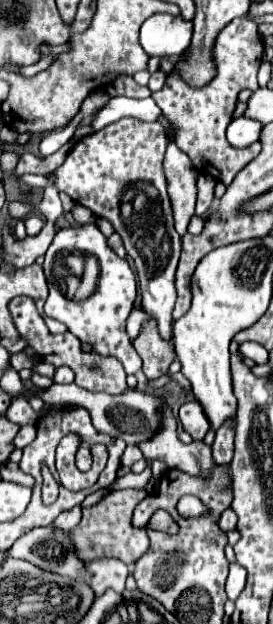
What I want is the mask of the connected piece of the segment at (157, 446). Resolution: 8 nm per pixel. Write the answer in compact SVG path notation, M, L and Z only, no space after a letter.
M164 405L162 415L164 427L158 431L158 435L146 443L140 443L144 457L150 461L160 459L168 467L182 469L190 475L208 475L208 471L214 467L210 447L203 441L193 441L190 445L184 445L176 437L176 421L168 405Z

